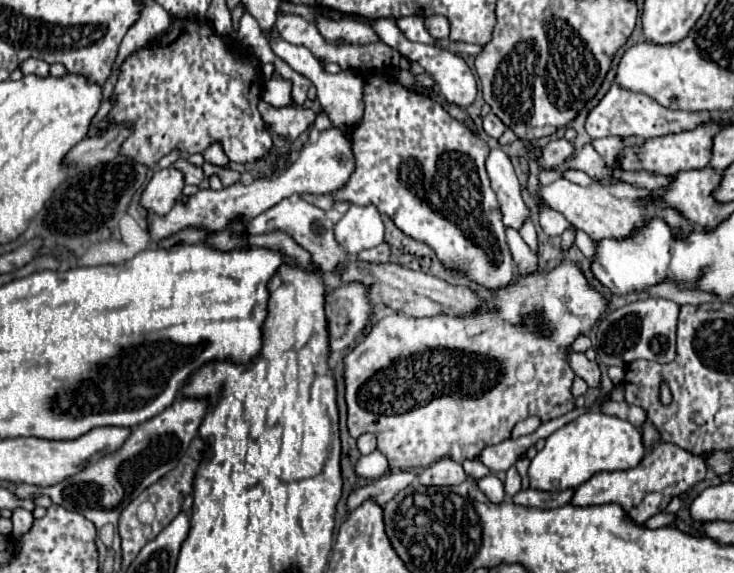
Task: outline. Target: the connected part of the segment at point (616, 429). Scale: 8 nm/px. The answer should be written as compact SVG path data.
M591 411L557 429L551 437L547 437L543 449L537 451L537 455L531 459L529 485L531 489L541 491L553 491L553 481L559 481L561 489L579 487L599 471L637 467L643 457L645 445L641 429L619 417L601 411Z

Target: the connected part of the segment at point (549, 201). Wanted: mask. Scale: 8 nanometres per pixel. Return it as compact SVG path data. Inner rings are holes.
M559 177L555 183L549 185L541 185L537 191L537 199L539 199L539 207L549 207L555 209L559 213L563 213L563 217L577 229L585 231L593 241L605 239L605 237L627 237L633 227L643 225L645 219L649 217L661 217L665 219L677 233L689 233L693 229L693 225L683 219L675 209L663 209L663 211L649 211L643 197L647 197L651 191L643 189L643 187L633 187L627 183L609 183L609 185L601 185L601 183L591 183L587 187L581 187L577 183L571 183L565 177Z

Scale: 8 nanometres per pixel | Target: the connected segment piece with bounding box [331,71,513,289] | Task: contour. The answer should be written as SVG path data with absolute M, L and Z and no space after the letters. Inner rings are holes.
M389 71L361 73L361 77L365 77L365 113L349 131L355 171L347 185L331 193L333 201L349 201L353 205L369 205L371 201L381 213L389 213L405 235L427 243L447 267L461 267L475 283L489 289L505 287L513 275L513 257L505 243L505 225L497 197L489 187L485 171L487 143L475 137L463 123L455 121L429 95L397 83Z

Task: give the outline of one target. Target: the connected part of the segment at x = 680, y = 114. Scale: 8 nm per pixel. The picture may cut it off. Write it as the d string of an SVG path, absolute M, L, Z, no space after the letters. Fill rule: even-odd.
M611 85L611 89L605 93L605 97L599 101L599 105L589 111L587 121L585 121L585 131L593 139L609 137L609 135L619 135L619 137L637 135L637 137L649 139L649 137L659 137L665 133L679 133L681 129L693 129L709 119L711 119L711 113L707 113L707 111L687 113L687 111L665 109L643 93L631 93L631 91L621 89L619 85Z

